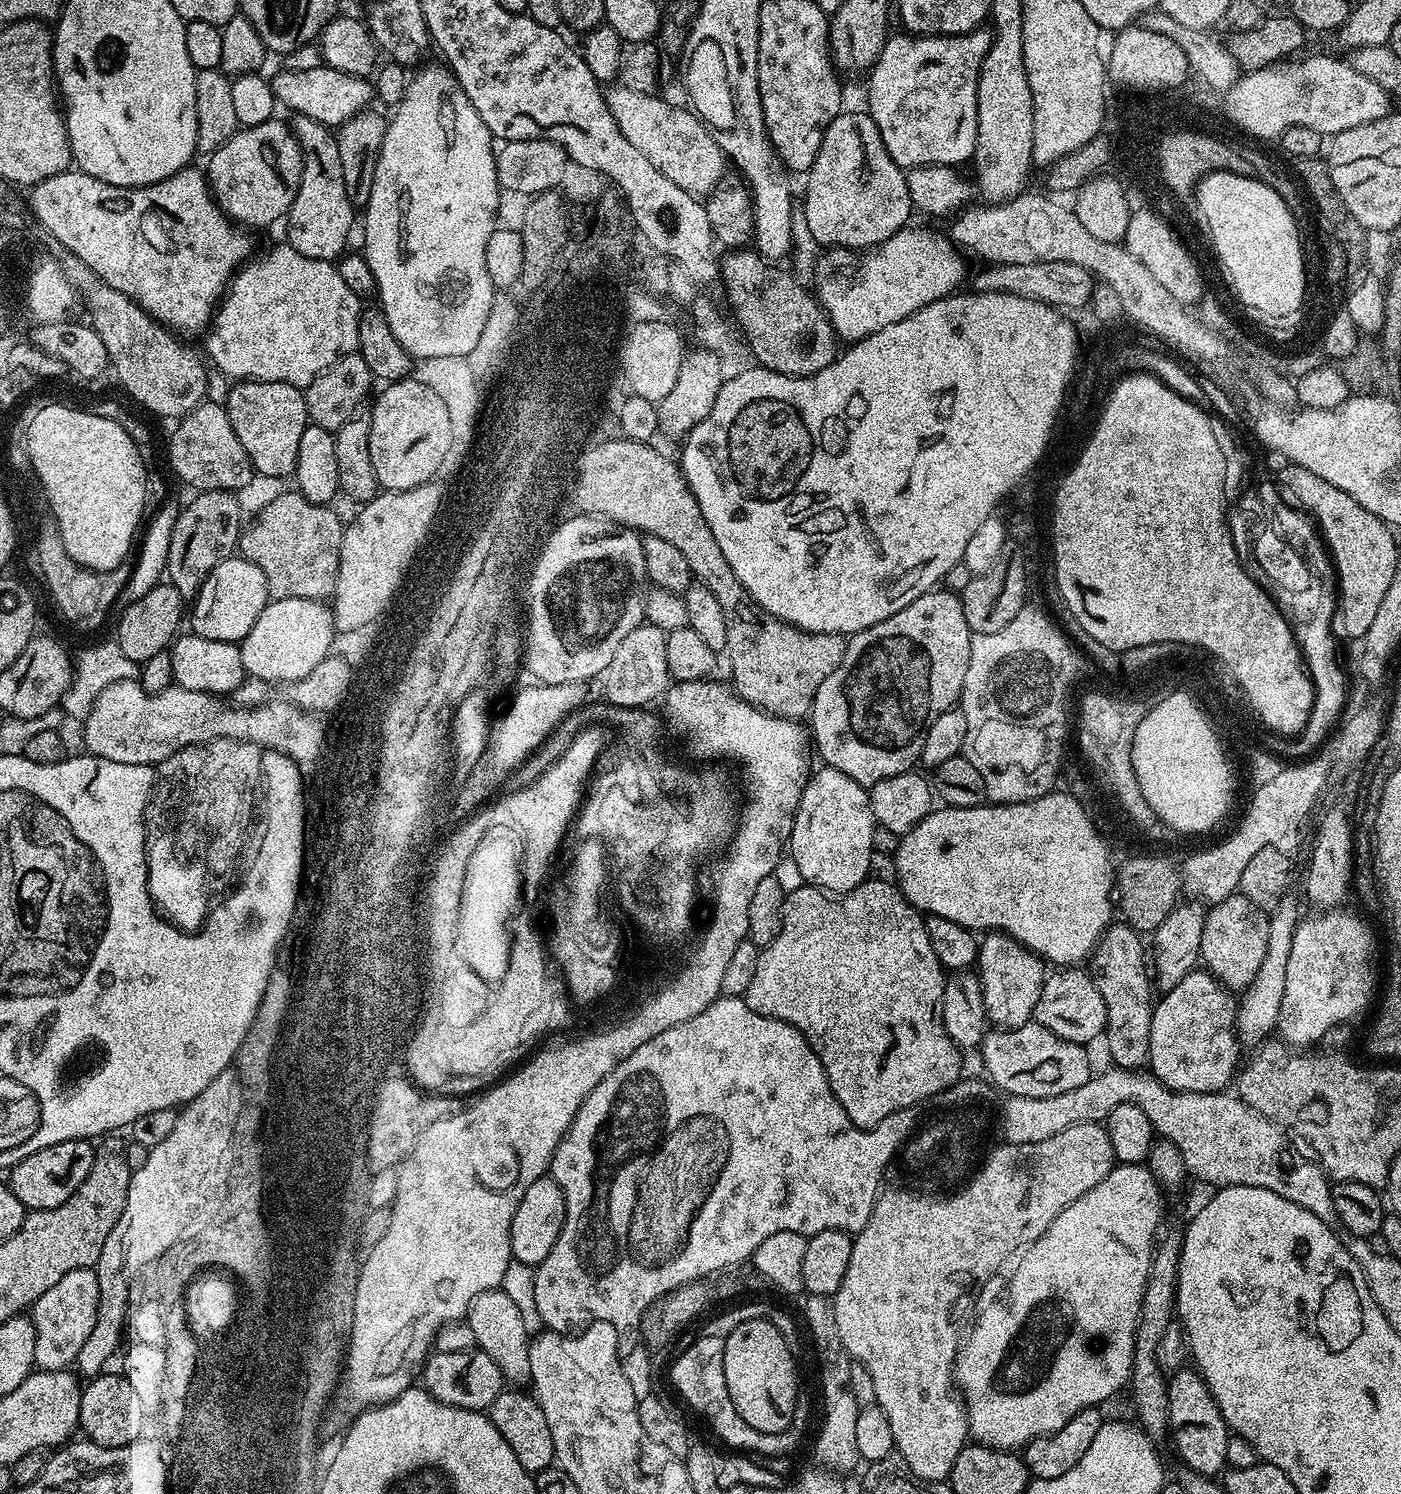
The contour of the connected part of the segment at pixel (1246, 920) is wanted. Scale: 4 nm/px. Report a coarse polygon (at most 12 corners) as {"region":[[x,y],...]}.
{"region":[[1235,894],[1207,909],[1200,960],[1233,993],[1266,958],[1268,916]]}

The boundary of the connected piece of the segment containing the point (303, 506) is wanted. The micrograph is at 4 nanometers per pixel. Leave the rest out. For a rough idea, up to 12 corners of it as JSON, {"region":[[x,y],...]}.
{"region":[[299,490],[240,533],[272,600],[335,593],[345,521]]}

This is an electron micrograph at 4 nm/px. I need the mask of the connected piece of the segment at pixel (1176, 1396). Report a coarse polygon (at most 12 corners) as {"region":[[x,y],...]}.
{"region":[[1199,1372],[1168,1380],[1168,1431],[1183,1467],[1225,1471],[1228,1423]]}

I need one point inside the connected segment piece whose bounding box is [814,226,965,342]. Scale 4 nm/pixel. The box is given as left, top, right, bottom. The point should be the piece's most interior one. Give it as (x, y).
(914, 267)

